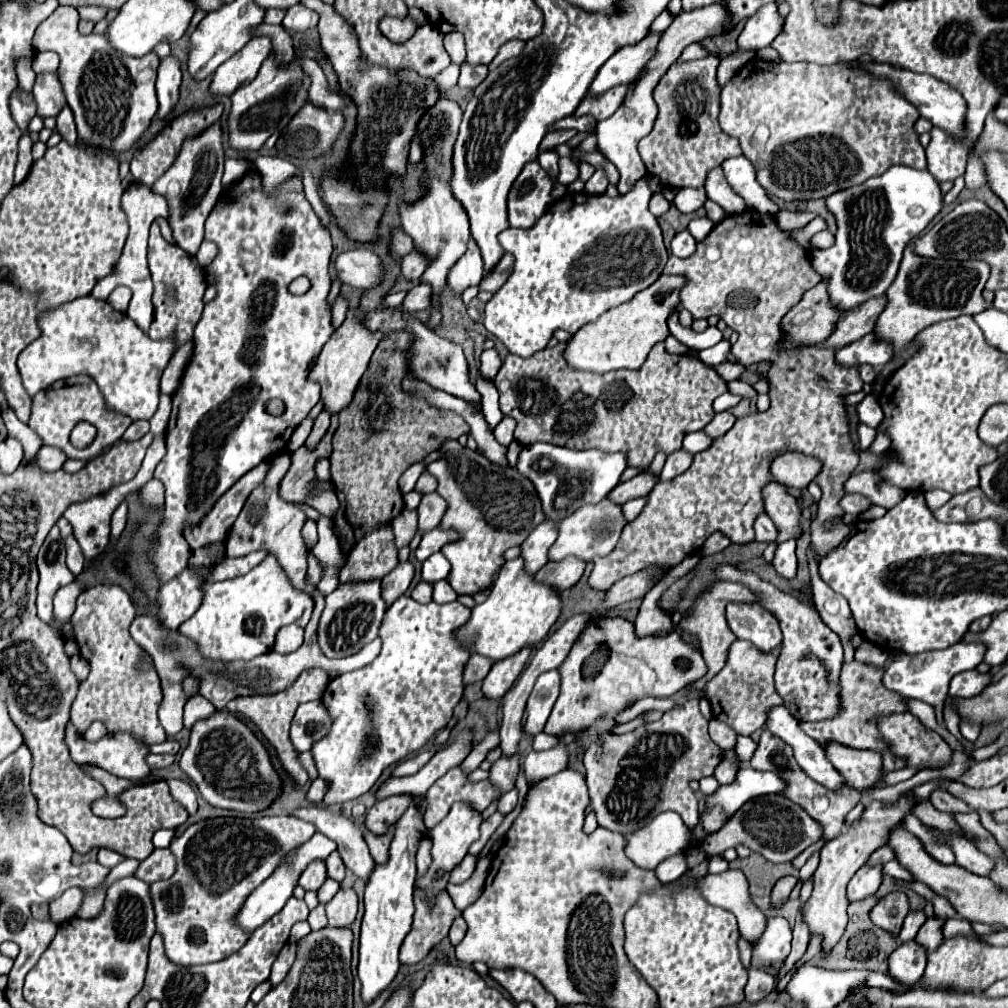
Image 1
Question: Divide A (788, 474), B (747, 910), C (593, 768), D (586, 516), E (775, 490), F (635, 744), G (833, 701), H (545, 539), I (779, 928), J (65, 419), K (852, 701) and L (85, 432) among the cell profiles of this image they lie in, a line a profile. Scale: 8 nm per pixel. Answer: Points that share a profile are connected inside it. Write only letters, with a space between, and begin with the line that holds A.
A
B
C F
D
E
G
H
I
J
K
L

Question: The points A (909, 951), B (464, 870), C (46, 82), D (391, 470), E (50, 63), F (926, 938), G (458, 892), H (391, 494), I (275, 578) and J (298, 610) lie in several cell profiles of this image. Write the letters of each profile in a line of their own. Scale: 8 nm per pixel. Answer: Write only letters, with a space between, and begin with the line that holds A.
A
B
C
D H
E
F
G
I J

